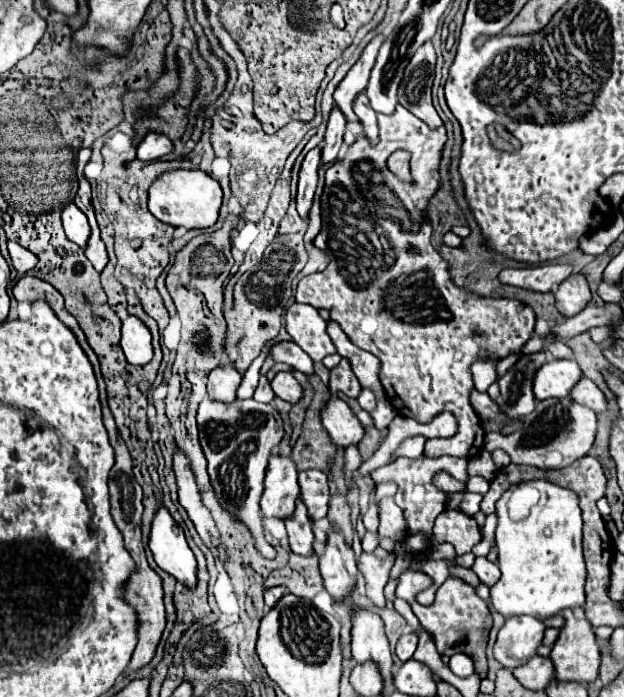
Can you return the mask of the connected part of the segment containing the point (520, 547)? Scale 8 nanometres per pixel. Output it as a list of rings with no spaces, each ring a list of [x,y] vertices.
[[[530,481],[538,489],[540,501],[530,509],[530,515],[522,521],[512,521],[508,513],[508,499],[512,489],[508,489],[496,503],[498,527],[496,527],[496,547],[498,547],[498,567],[502,577],[490,587],[490,603],[504,617],[532,615],[540,621],[560,613],[562,609],[582,607],[586,603],[586,563],[582,553],[582,513],[578,507],[578,497],[570,489],[562,489],[550,481]]]

